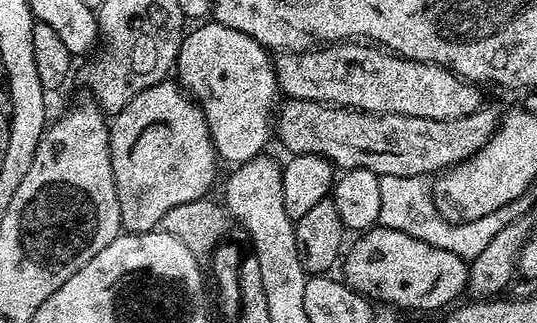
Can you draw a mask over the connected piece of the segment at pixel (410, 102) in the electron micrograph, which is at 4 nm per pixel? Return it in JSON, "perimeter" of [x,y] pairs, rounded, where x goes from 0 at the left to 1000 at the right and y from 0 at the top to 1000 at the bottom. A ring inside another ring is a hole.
{"perimeter":[[[635,127],[577,158],[531,158],[512,173],[510,204],[514,266],[538,307],[615,319],[620,331],[657,331],[661,344],[687,344],[698,356],[754,356],[831,375],[845,362],[868,362],[905,319],[894,285],[899,279],[888,260],[873,257],[844,220],[818,207],[812,195],[752,183],[747,170],[734,170],[721,152],[678,127]]]}

